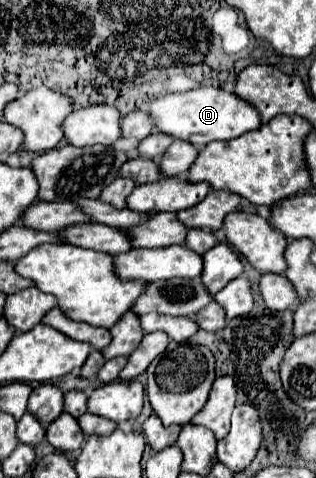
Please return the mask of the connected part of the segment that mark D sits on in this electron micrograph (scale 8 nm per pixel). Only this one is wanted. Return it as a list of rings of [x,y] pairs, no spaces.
[[[203,85],[193,91],[159,97],[149,105],[149,113],[159,131],[189,141],[195,147],[205,147],[211,141],[229,141],[261,125],[259,111],[253,109],[251,103],[215,85]]]

